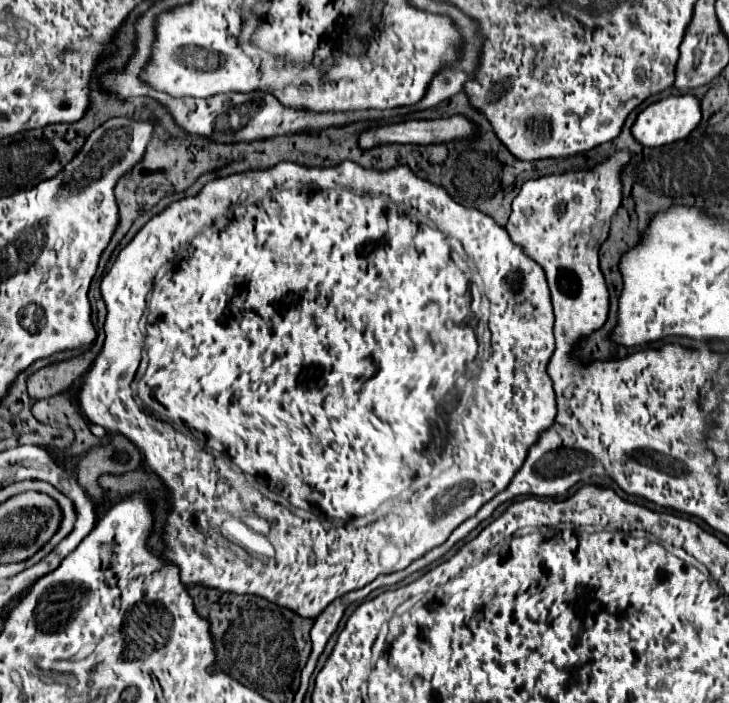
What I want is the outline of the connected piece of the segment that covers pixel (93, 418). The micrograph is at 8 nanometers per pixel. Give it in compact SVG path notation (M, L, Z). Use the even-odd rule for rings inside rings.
M348 160L334 168L306 168L294 162L280 162L270 170L252 170L252 172L218 178L214 182L208 182L202 188L202 192L196 194L194 198L182 198L178 202L172 202L162 214L154 216L120 252L112 270L102 278L100 288L108 308L106 324L104 324L106 342L102 352L98 354L98 360L94 360L90 372L86 372L84 376L78 394L80 408L82 414L88 418L88 422L100 424L110 432L122 432L124 436L128 436L140 448L146 466L154 470L170 488L172 514L168 516L168 524L164 530L166 544L168 544L168 552L164 556L170 562L178 564L180 578L184 584L206 584L208 588L218 588L222 592L256 594L278 606L290 608L302 614L304 618L316 618L336 598L352 590L364 588L380 574L398 572L406 568L412 560L424 556L428 550L440 546L452 534L454 528L458 528L466 518L474 516L488 500L492 500L498 492L502 492L510 484L516 470L520 470L528 454L528 448L538 440L538 434L554 422L556 416L556 396L552 390L552 380L546 372L546 366L554 352L554 332L552 332L554 310L550 300L550 288L542 268L534 264L528 256L524 256L522 248L518 248L510 240L506 228L494 224L490 216L460 206L446 194L444 188L438 188L414 176L408 168L392 168L386 172L378 172L378 170L366 170ZM150 284L152 284L152 300L148 304L150 310L148 334L144 336L138 328L138 322L146 310ZM144 340L146 340L150 362L144 376L140 378L138 394L144 406L148 406L150 410L136 404L131 388L134 374L142 360ZM473 381L476 381L476 394L474 394L474 402L468 406L468 414L464 418L450 418L452 404L444 406L444 403L454 403L461 399L457 392L451 391L463 389L464 386L474 386ZM158 416L172 418L188 430L194 428L206 434L208 446L212 450L202 440L196 440L194 436L182 430L176 430L174 426L160 420ZM214 450L228 452L234 464L230 464L230 460L222 456L216 456ZM246 472L266 478L268 484L278 494L288 498L296 508L310 510L322 516L314 520L306 520L290 512L286 506L272 502L258 490L250 488ZM406 488L412 490L412 498L408 502L399 502L400 492L404 492ZM350 516L360 516L362 521L367 523L366 526L354 526L354 524L336 526L332 522L332 518L350 520ZM227 519L230 519L228 540L242 547L249 556L238 548L226 548L218 544L208 534L212 520L214 520L214 527L219 528Z

